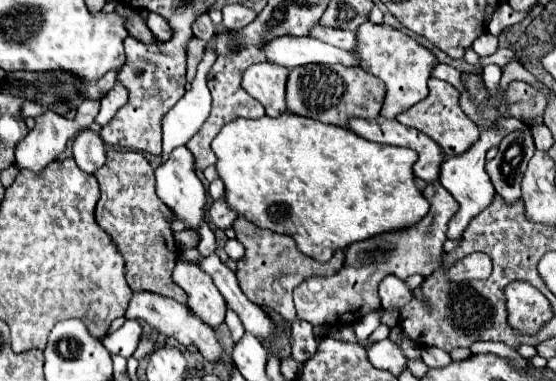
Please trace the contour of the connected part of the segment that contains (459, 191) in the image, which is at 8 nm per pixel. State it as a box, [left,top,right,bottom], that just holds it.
[439,118,527,240]

